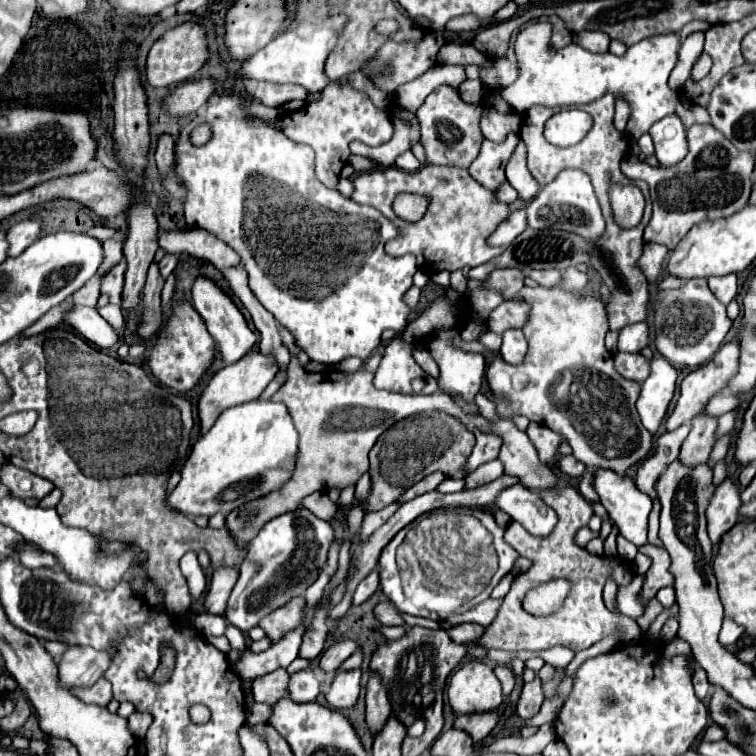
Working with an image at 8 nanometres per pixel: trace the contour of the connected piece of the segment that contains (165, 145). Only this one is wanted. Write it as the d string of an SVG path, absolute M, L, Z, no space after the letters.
M167 133L159 135L157 139L157 147L155 147L155 161L157 167L163 175L169 175L173 171L173 163L175 163L175 139Z

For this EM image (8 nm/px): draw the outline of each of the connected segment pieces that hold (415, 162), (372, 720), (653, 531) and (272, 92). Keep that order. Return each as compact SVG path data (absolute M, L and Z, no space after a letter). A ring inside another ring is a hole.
M407 151L405 155L399 155L397 157L395 167L403 169L403 171L419 171L421 169L421 163L419 163L419 159L411 151Z
M371 675L367 684L367 713L365 713L365 721L367 727L371 731L371 737L375 737L387 723L389 715L391 715L391 705L387 699L387 691L381 685L377 675Z
M657 499L652 500L652 510L648 517L648 542L655 546L660 544L660 539L658 538L660 510L661 505L659 501Z
M251 79L243 83L247 89L247 95L251 99L259 99L263 105L267 107L281 107L283 103L291 101L291 99L305 99L307 91L305 87L297 87L297 85L279 85L279 83L253 83Z

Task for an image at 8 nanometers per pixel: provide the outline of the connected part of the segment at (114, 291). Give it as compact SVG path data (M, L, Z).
M125 259L119 261L109 273L101 279L101 293L109 293L111 303L121 303L121 287L123 287L123 275L125 275Z

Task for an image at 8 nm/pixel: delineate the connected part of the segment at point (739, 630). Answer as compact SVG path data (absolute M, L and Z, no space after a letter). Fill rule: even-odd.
M725 619L725 621L723 621L723 629L721 629L721 633L719 633L719 639L721 639L723 645L731 645L731 643L735 643L737 639L741 639L743 633L745 633L745 627L743 627L743 625L737 625L737 623Z

